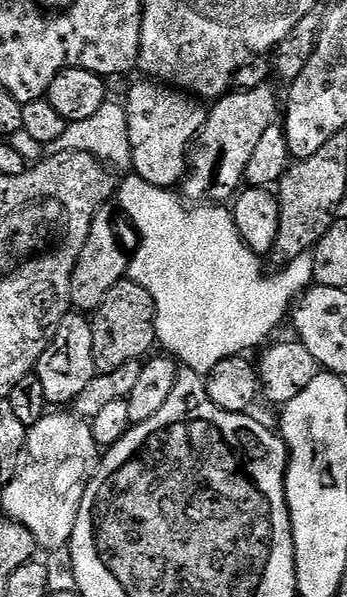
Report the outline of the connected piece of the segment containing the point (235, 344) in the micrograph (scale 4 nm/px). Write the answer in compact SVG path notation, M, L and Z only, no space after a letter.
M130 173L127 175L128 177L121 185L119 182L116 191L116 203L117 206L119 207L120 205L121 209L128 215L137 233L140 235L138 249L136 253L133 252L129 260L127 278L138 283L140 287L146 288L146 291L148 291L154 299L157 344L160 347L163 346L165 348L163 350L167 354L174 356L185 368L193 370L203 377L207 376L208 372L213 370L222 360L241 356L249 352L248 349L260 344L260 346L263 346L270 339L268 337L277 329L283 319L285 322L293 303L314 283L314 259L312 252L303 252L302 255L298 255L297 259L291 260L288 265L283 266L283 269L277 270L276 275L270 276L262 269L261 261L263 260L259 257L259 254L250 251L250 249L246 247L245 241L242 240L238 233L237 225L234 223L233 215L229 208L216 203L188 206L177 192L151 185L151 183L136 174Z

